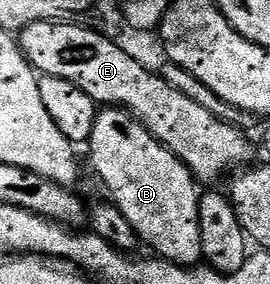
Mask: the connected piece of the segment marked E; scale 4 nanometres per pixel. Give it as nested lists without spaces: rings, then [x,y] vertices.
[[[34,23],[24,31],[18,32],[17,42],[36,72],[73,81],[73,85],[85,89],[85,93],[89,93],[89,97],[93,97],[97,105],[130,111],[135,118],[143,122],[145,129],[149,129],[149,133],[153,133],[157,141],[166,145],[190,169],[200,184],[218,184],[215,182],[222,177],[223,171],[230,172],[232,169],[242,168],[252,162],[251,143],[243,136],[246,134],[240,128],[218,119],[213,113],[209,113],[209,109],[197,105],[197,101],[189,101],[185,93],[177,93],[173,85],[164,81],[162,74],[142,68],[137,61],[133,61],[133,58],[118,47],[114,38],[102,35],[99,31],[91,31],[87,27],[80,27],[78,23]]]

